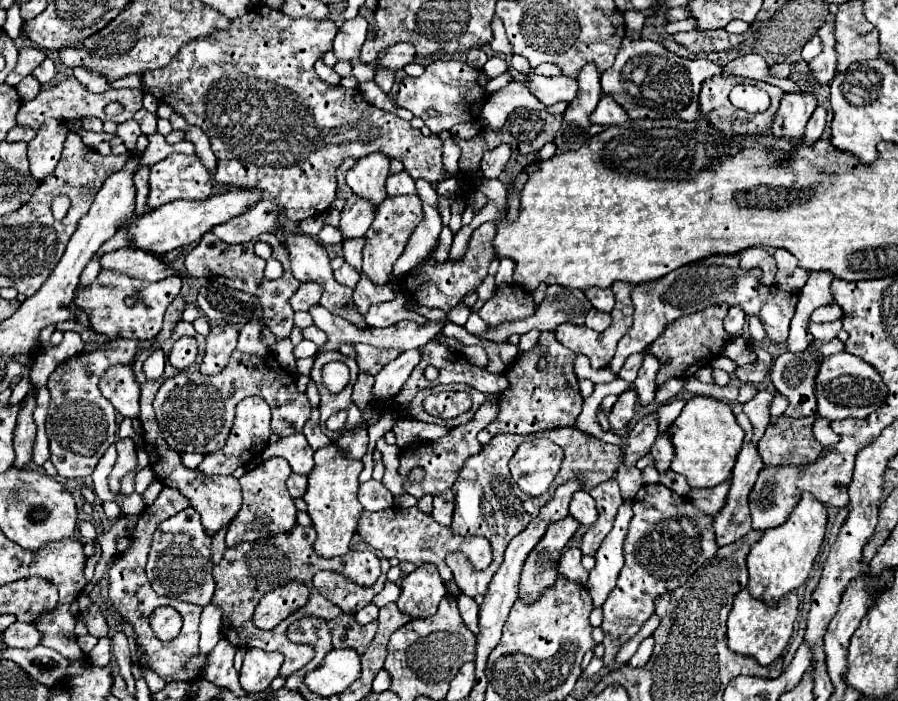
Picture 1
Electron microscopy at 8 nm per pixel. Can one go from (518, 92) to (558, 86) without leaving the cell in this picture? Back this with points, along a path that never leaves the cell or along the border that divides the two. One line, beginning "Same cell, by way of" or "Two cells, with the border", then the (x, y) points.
Two cells, with the border (522, 79), (526, 87), (530, 89), (530, 93), (538, 101), (544, 103), (544, 105), (552, 106), (560, 101), (567, 101), (567, 104)

